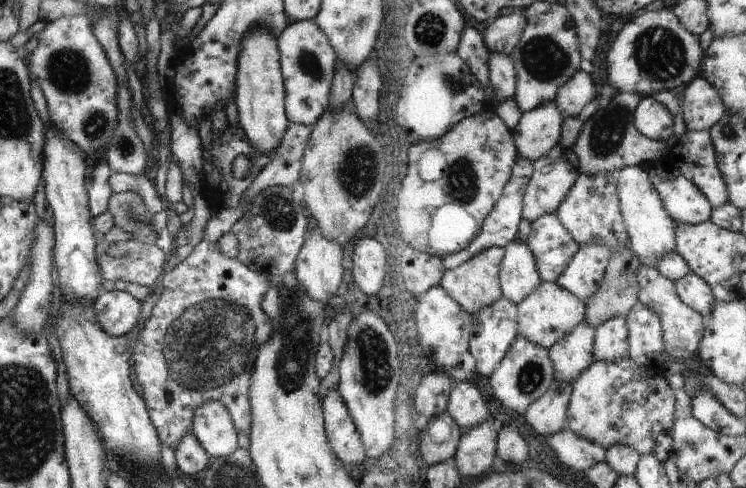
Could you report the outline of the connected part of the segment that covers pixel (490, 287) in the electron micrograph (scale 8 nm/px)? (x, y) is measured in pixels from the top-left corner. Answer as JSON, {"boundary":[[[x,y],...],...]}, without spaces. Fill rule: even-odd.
{"boundary":[[[490,247],[478,256],[455,269],[445,270],[440,279],[441,287],[466,311],[476,314],[482,307],[489,307],[501,297],[499,270],[505,252],[500,247]]]}

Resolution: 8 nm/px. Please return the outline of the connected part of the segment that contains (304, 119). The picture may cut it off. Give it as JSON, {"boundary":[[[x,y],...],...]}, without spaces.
{"boundary":[[[314,21],[289,24],[276,39],[285,88],[286,116],[292,123],[312,126],[330,104],[336,53]]]}

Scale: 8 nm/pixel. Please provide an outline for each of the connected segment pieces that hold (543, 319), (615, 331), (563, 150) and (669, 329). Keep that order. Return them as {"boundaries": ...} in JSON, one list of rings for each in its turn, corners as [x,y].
{"boundaries":[[[[542,281],[538,288],[534,289],[517,306],[517,334],[526,337],[539,347],[549,349],[553,344],[562,340],[580,323],[585,320],[585,301],[576,298],[571,292],[563,289],[556,283]]],[[[625,316],[608,319],[595,328],[593,357],[596,361],[612,362],[629,356]]],[[[556,143],[546,156],[533,162],[533,175],[523,198],[523,219],[532,224],[541,216],[555,215],[579,174],[579,160],[574,151]]],[[[641,264],[637,270],[637,277],[639,282],[637,300],[658,315],[666,352],[678,361],[694,358],[705,331],[706,319],[697,310],[684,304],[676,292],[675,284],[662,276],[654,267]]]]}

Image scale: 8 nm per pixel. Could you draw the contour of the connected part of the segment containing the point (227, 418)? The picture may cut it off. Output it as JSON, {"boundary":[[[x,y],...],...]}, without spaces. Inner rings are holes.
{"boundary":[[[218,401],[203,402],[198,406],[193,414],[192,433],[214,458],[228,456],[239,447],[230,413]]]}

